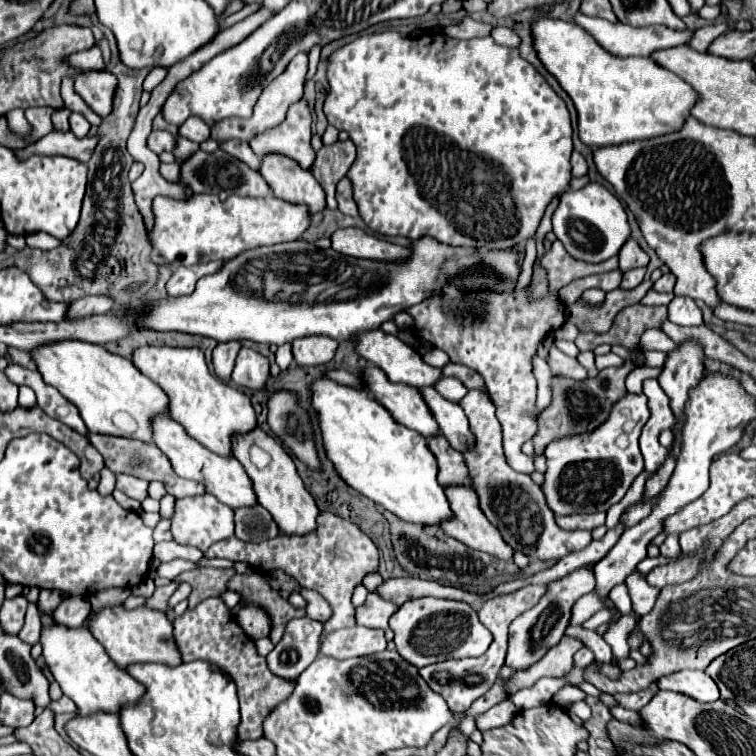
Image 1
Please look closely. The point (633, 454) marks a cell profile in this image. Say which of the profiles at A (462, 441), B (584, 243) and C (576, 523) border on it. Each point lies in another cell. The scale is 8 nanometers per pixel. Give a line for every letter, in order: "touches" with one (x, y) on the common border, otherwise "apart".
A: apart
B: apart
C: touches (579, 513)

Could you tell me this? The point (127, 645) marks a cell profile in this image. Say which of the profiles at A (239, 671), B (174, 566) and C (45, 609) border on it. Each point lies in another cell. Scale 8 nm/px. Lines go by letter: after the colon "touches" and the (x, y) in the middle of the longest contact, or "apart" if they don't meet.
A: touches (176, 640)
B: apart
C: apart

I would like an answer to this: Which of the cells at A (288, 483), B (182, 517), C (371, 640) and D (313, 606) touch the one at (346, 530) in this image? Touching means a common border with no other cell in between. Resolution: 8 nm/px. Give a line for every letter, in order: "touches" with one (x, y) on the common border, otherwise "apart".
A: touches (305, 533)
B: touches (219, 541)
C: touches (337, 629)
D: touches (323, 598)

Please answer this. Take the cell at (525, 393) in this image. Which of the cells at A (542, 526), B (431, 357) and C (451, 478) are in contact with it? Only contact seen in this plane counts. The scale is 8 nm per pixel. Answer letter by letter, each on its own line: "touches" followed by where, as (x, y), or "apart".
A: touches (501, 435)
B: touches (442, 351)
C: apart

